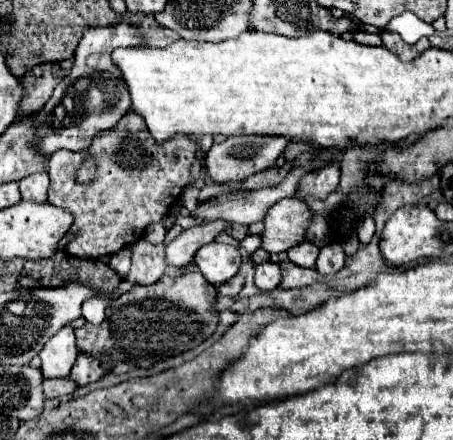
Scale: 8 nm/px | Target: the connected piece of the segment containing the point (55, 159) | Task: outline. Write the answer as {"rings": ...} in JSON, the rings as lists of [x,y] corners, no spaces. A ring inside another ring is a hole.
{"rings":[[[126,113],[116,127],[100,131],[88,149],[78,153],[56,151],[50,157],[48,203],[74,217],[68,231],[72,241],[66,245],[66,253],[72,257],[98,259],[102,255],[118,253],[132,241],[138,241],[150,223],[162,221],[174,199],[192,181],[190,169],[196,161],[196,141],[174,137],[172,141],[158,145],[148,133],[148,127],[144,125],[142,129],[142,125],[140,115]],[[90,159],[96,165],[96,177],[92,183],[82,185],[76,181],[76,173],[82,163]]]}

